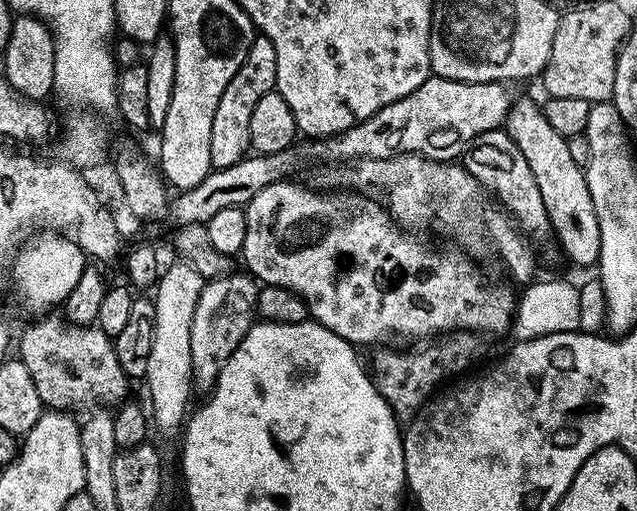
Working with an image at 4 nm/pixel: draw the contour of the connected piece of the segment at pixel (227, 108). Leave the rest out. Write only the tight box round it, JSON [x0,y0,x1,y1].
[210,36,278,169]

